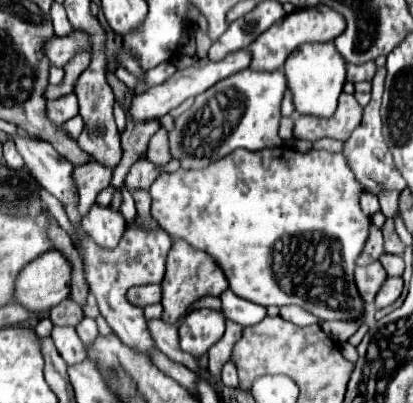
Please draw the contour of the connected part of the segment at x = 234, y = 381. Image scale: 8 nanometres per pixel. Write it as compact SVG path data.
M227 361L223 367L223 383L227 387L237 387L239 385L239 377L237 377L237 365L233 361Z

